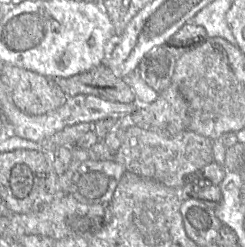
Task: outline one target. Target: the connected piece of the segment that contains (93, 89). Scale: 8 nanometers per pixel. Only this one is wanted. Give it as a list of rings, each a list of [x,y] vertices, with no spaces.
[[[105,61],[72,77],[53,80],[67,97],[82,94],[125,104],[136,101],[132,88],[124,79],[116,77]]]

